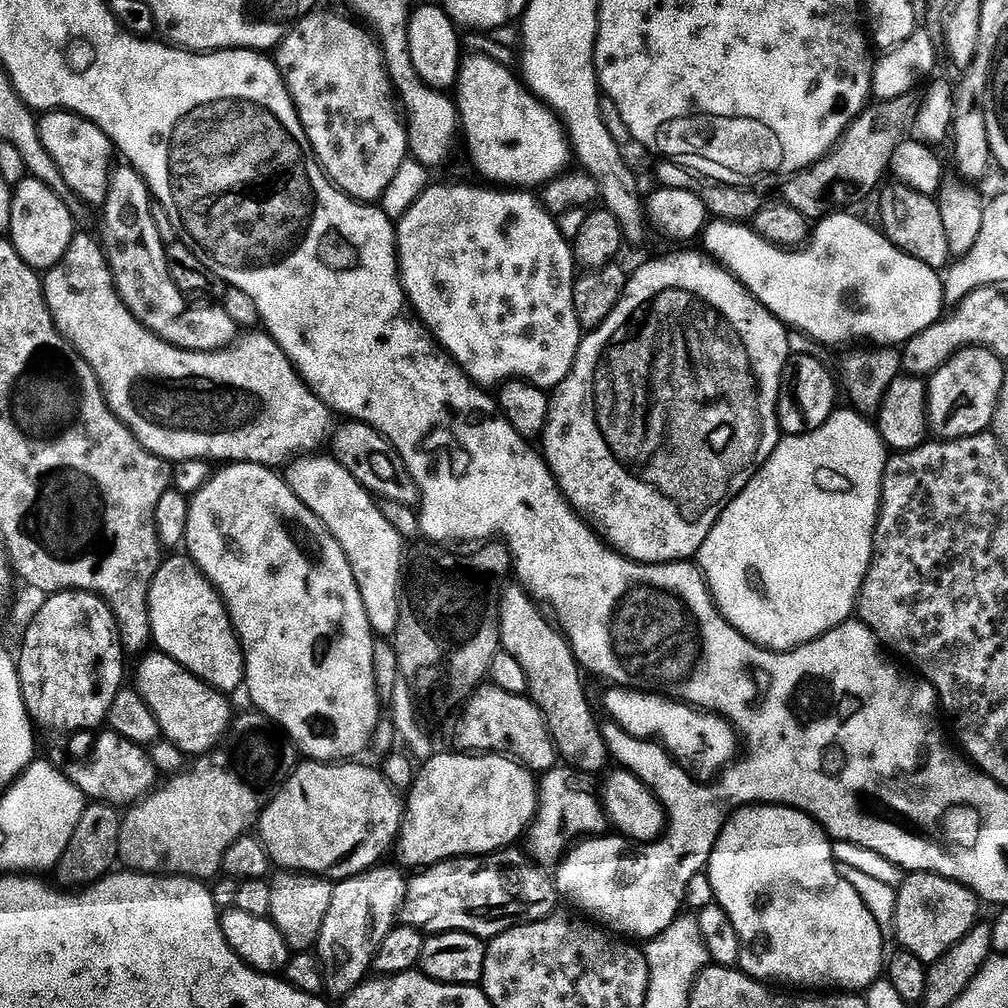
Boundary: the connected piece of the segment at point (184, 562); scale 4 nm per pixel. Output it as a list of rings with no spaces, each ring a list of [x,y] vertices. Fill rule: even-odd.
[[[172,554],[161,563],[160,569],[152,583],[148,595],[148,613],[152,619],[152,639],[155,647],[174,658],[187,672],[192,672],[199,680],[209,684],[211,688],[225,694],[232,694],[236,687],[245,683],[244,650],[240,647],[240,638],[232,626],[232,617],[219,591],[212,585],[204,573],[197,568],[194,561],[187,555]]]

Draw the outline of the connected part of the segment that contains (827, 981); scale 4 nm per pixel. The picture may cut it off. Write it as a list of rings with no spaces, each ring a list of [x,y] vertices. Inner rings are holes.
[[[744,806],[732,817],[723,821],[720,829],[720,837],[716,839],[716,845],[712,848],[712,857],[708,860],[707,874],[714,886],[716,895],[715,903],[730,914],[730,922],[734,922],[734,930],[738,930],[740,939],[739,967],[753,980],[761,982],[773,982],[781,980],[784,984],[797,984],[800,988],[820,988],[816,990],[867,990],[881,979],[886,968],[886,951],[884,952],[885,933],[880,931],[878,922],[874,922],[874,914],[866,910],[866,902],[846,882],[846,878],[840,876],[840,868],[835,856],[832,855],[833,841],[827,832],[805,812],[797,812],[794,808],[783,806]]]

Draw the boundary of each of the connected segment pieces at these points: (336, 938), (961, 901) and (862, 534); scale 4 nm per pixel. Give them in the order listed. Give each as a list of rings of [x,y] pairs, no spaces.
[[[377,866],[361,872],[333,887],[330,910],[326,910],[326,922],[322,922],[322,934],[318,945],[318,959],[326,977],[326,988],[337,998],[365,983],[372,968],[372,957],[380,949],[385,938],[397,927],[401,908],[408,893],[408,880],[399,867]]]
[[[935,872],[911,873],[896,893],[894,936],[900,939],[899,947],[903,951],[913,952],[919,960],[924,961],[925,965],[931,966],[938,958],[946,955],[971,928],[976,927],[981,919],[980,907],[982,904],[976,893],[956,880],[947,880],[945,876],[937,876]]]
[[[837,410],[821,428],[807,432],[805,436],[784,436],[770,458],[760,465],[755,476],[742,491],[729,499],[724,513],[710,530],[706,542],[698,553],[698,567],[708,581],[708,588],[716,602],[720,614],[727,618],[730,626],[734,626],[747,640],[758,644],[762,648],[774,652],[790,652],[801,644],[809,644],[811,640],[818,640],[826,632],[845,623],[848,616],[853,615],[858,604],[860,587],[864,585],[864,575],[868,572],[868,565],[872,562],[872,541],[876,535],[876,521],[880,514],[881,488],[884,482],[884,468],[886,463],[886,445],[880,439],[877,425],[871,419],[865,418],[855,410]]]

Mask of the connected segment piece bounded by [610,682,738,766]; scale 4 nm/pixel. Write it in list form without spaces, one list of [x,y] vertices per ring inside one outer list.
[[[623,683],[612,687],[612,720],[610,726],[617,733],[634,738],[634,742],[656,744],[656,736],[664,738],[670,746],[670,754],[676,756],[678,766],[694,766],[694,756],[713,758],[712,747],[728,748],[732,739],[738,736],[737,729],[727,719],[704,710],[697,710],[693,705],[684,703],[667,694],[651,696],[648,692],[635,692]]]

